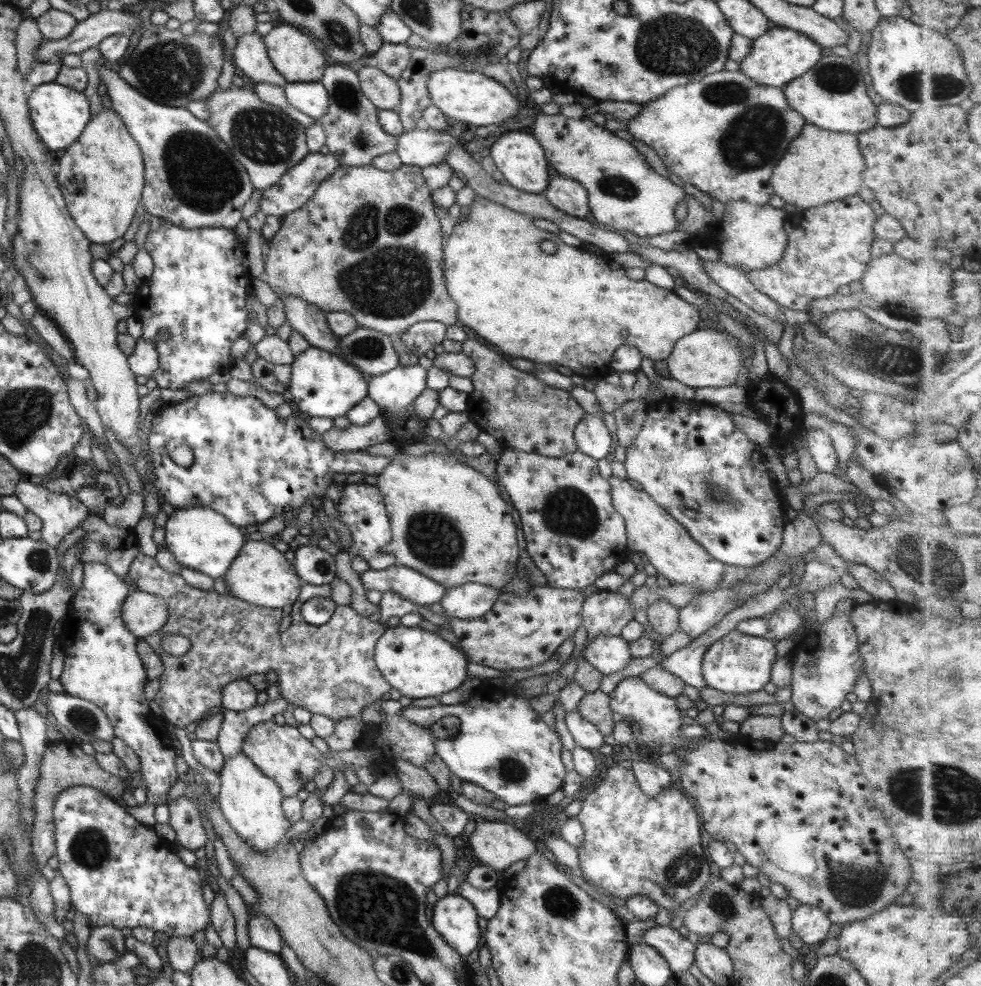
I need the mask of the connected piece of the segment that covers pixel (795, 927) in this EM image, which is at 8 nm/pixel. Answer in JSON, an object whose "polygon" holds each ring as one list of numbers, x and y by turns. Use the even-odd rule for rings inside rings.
{"polygon":[[799,905,792,911,790,928,793,934,797,934,805,944,823,942,831,921,827,919,821,909,811,905]]}

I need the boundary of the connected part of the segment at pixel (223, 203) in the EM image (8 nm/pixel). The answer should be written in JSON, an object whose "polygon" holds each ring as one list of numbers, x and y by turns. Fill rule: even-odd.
{"polygon":[[103,60,99,64,99,84,106,105,121,118,129,136,139,147,144,165,144,186,140,194,142,208,149,217,157,217,186,230,201,227,234,228,241,220,241,208,253,192,246,171,238,164,227,146,217,138,207,122,197,120,184,107,163,106,138,94]]}

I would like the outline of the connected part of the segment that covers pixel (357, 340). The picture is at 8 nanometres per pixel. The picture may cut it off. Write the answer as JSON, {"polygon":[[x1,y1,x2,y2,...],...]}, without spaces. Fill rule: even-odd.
{"polygon":[[357,326,345,336,337,336,337,351,367,377,380,376,398,365,391,338,377,330]]}

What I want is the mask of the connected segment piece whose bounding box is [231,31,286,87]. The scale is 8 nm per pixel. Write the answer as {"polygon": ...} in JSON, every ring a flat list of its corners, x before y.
{"polygon":[[251,31,236,38,232,58,235,68,243,73,244,80,285,86,286,80,273,68,261,35]]}

